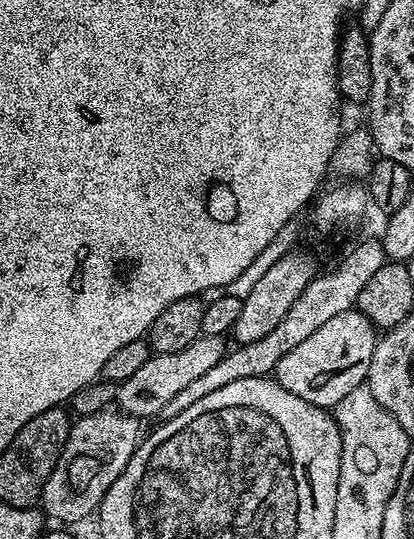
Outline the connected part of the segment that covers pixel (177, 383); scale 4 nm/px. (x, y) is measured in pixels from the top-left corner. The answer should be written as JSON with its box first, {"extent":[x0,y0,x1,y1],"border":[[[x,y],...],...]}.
{"extent":[116,336,227,418],"border":[[[200,336],[187,350],[175,350],[175,354],[153,354],[142,368],[131,378],[117,385],[116,407],[127,416],[146,418],[145,416],[158,417],[163,406],[171,401],[179,390],[186,389],[191,382],[197,381],[203,374],[207,374],[220,359],[227,353],[225,336]]]}

